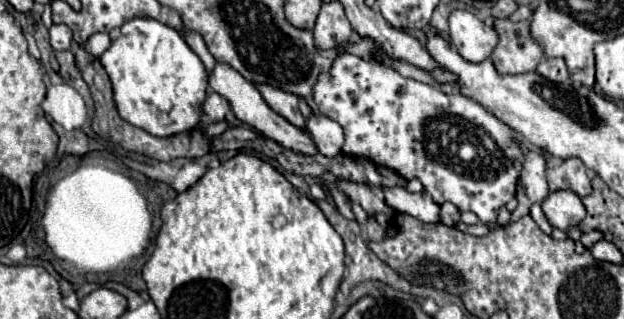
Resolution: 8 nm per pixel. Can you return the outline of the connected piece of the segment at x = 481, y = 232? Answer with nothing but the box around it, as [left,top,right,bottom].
[455,222,490,237]

